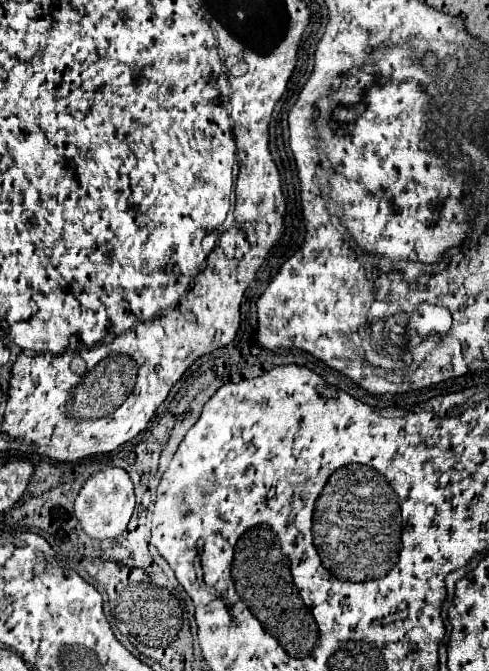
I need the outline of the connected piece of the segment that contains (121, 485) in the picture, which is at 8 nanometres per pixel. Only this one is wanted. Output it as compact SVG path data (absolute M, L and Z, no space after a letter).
M109 467L103 471L93 473L81 487L75 499L75 517L81 523L81 529L97 541L103 539L117 539L125 529L135 509L135 491L133 481L125 469Z

